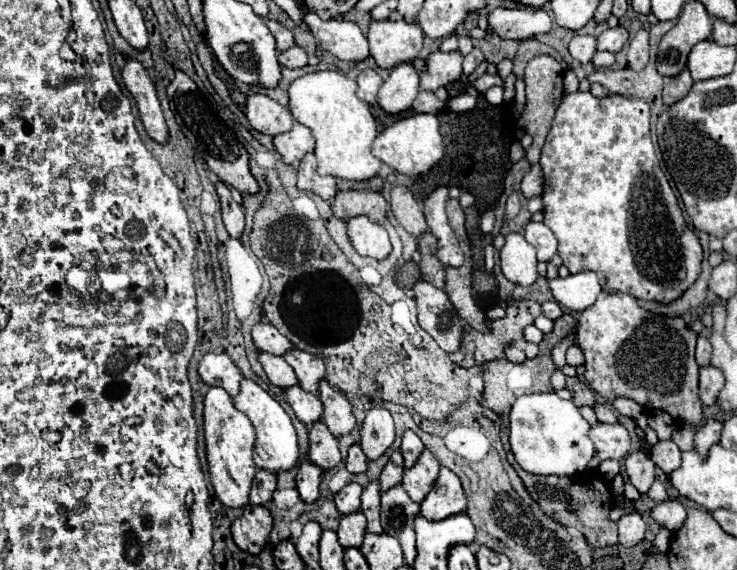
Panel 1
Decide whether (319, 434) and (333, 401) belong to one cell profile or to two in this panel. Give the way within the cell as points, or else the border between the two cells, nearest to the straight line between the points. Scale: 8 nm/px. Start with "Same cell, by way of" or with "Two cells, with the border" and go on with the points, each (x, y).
Two cells, with the border (321, 421), (324, 421), (324, 424), (326, 424), (328, 430), (330, 430), (330, 432), (336, 438), (339, 438)

